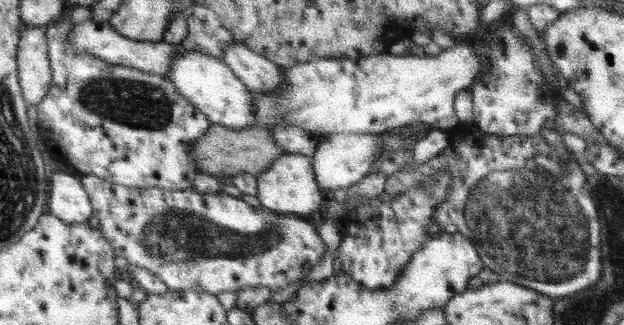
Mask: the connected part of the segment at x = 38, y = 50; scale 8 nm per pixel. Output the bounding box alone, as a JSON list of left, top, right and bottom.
[19,26,52,105]

